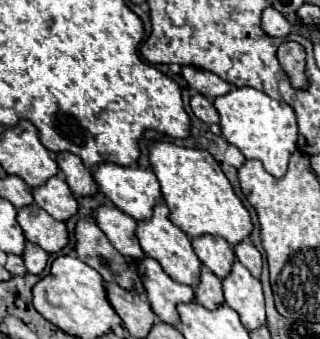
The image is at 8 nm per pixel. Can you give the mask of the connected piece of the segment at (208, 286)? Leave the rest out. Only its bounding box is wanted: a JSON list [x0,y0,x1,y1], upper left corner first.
[195,268,225,310]

